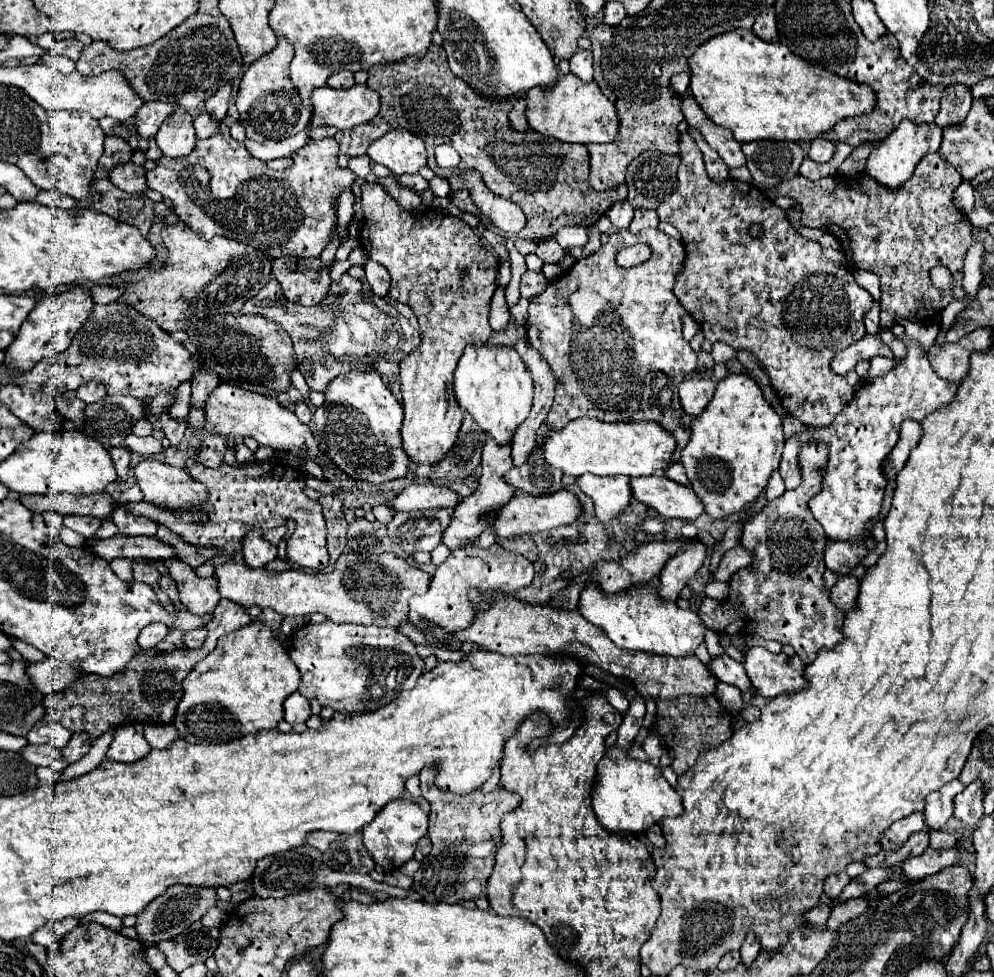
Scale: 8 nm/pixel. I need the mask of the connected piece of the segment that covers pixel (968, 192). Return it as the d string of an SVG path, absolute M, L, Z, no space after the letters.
M963 180L961 186L955 190L953 198L957 202L957 208L963 214L969 214L969 210L973 210L973 186L971 186L971 182L969 180Z

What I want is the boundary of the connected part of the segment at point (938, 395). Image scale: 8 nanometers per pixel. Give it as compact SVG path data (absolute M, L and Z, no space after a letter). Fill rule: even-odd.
M905 334L897 336L907 346L907 356L899 360L893 370L889 370L883 376L877 376L875 380L865 380L861 388L855 392L853 400L837 414L837 418L825 426L825 428L813 428L807 426L803 432L795 432L791 438L785 440L783 458L779 464L779 474L785 482L787 490L793 490L799 486L799 464L797 464L797 452L803 440L809 436L823 440L829 444L829 462L823 470L823 490L815 498L811 498L809 508L815 516L815 520L823 526L827 538L831 540L853 540L861 542L859 536L881 510L883 502L883 490L885 490L885 476L881 472L881 464L887 458L887 454L893 450L893 446L899 440L899 428L903 420L921 420L925 414L931 414L937 406L943 406L945 402L951 402L957 384L939 378L929 360L927 352L921 348L919 342L909 340Z

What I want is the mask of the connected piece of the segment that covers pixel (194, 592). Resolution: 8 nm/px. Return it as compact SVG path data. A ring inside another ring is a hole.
M175 558L163 560L163 563L169 569L171 578L177 582L179 600L187 612L203 616L215 610L221 596L217 594L217 586L213 586L213 578L199 578L191 566L177 562Z

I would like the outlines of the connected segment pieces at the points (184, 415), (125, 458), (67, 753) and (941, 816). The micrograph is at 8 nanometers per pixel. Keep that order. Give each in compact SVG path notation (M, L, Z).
M189 381L183 382L177 389L177 400L170 408L169 414L175 420L182 422L186 427L191 428L192 425L188 423L188 413L191 397L191 383Z
M119 446L119 448L111 448L111 458L115 462L115 468L117 468L117 476L119 480L109 486L109 492L113 492L125 478L127 478L127 472L129 472L129 464L131 464L131 450L127 446Z
M73 734L69 744L61 750L61 756L65 758L67 764L73 764L81 760L87 752L89 752L89 738L85 738L85 734Z
M953 780L945 786L941 786L937 792L931 792L927 796L925 804L925 822L927 826L933 826L933 830L939 830L951 816L953 816L953 798L957 792L961 792L965 786L959 780Z

